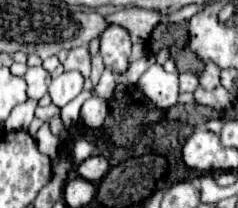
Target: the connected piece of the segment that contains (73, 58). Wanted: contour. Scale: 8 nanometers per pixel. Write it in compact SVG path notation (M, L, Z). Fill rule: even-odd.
M88 46L72 48L68 52L68 58L64 60L64 70L78 70L84 76L88 76L90 74L90 54L88 54Z

